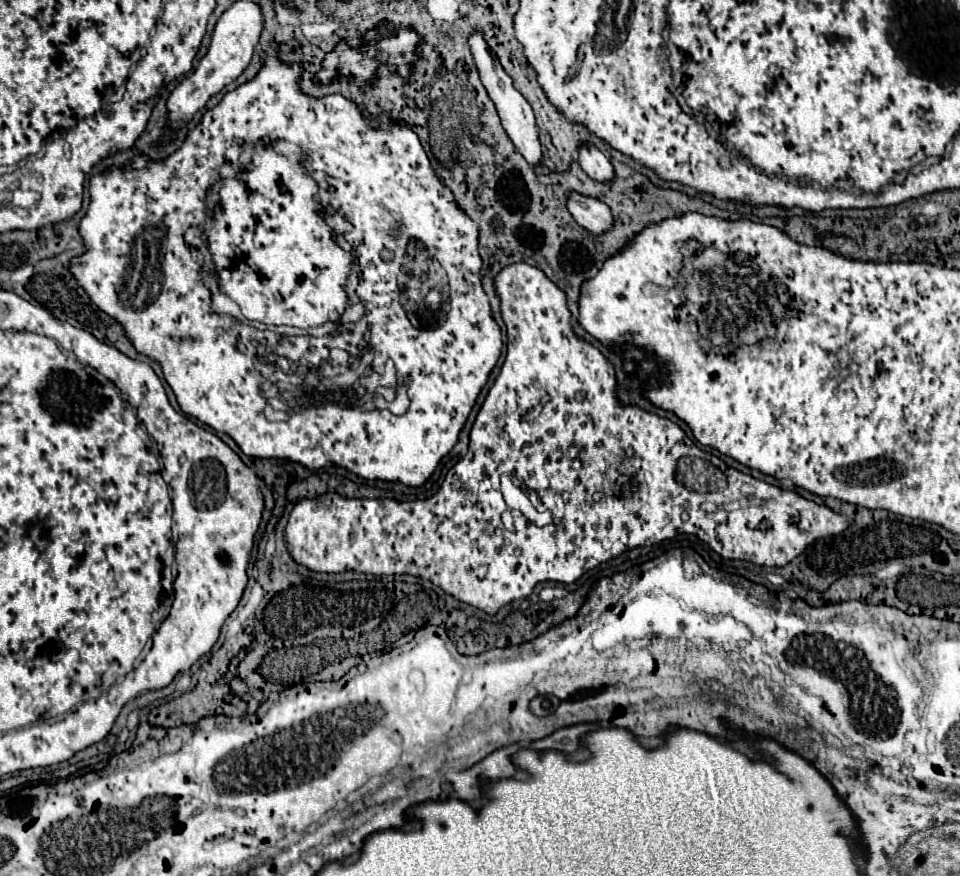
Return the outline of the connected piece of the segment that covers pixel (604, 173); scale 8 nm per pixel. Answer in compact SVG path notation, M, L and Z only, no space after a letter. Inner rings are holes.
M580 144L578 162L580 162L582 170L598 182L606 182L614 176L610 160L594 144Z

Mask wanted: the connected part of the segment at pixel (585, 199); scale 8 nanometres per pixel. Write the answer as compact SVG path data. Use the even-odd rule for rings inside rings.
M570 192L566 200L566 208L572 214L572 218L592 234L602 234L612 226L610 208L602 200L596 200L592 196Z

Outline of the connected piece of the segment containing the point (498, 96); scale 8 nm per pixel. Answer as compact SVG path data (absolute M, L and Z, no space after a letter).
M472 32L470 36L470 48L472 48L472 56L474 56L474 62L476 62L476 68L480 72L480 80L484 84L484 88L488 90L488 96L492 98L496 110L498 110L498 116L502 120L502 126L506 130L506 134L510 136L510 140L514 142L514 146L522 152L522 156L526 158L528 164L536 166L540 162L540 156L542 156L542 150L540 150L540 142L538 142L538 130L536 130L536 120L534 120L534 112L530 108L530 104L526 102L526 98L514 88L512 84L512 78L506 74L506 70L502 68L500 60L496 58L496 54L488 48L486 40L484 40L484 32Z

